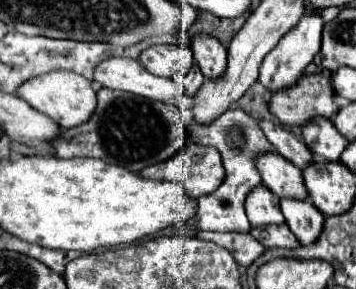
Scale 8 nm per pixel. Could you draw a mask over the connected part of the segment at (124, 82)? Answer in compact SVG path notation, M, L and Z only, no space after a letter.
M108 57L94 69L94 81L100 87L120 89L154 101L166 101L176 93L176 83L148 73L136 59Z

